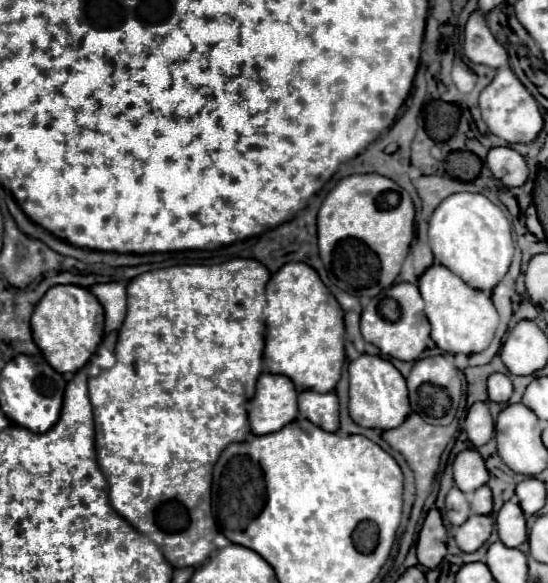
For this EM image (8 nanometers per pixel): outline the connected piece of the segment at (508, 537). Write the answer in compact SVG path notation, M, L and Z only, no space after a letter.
M516 497L506 501L504 507L500 509L496 519L496 529L500 541L506 547L520 547L526 541L526 519Z

